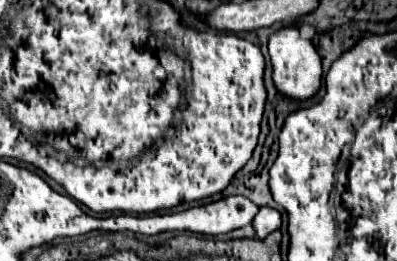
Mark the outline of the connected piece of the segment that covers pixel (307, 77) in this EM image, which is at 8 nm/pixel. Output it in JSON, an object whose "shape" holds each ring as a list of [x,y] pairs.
{"shape":[[[284,26],[276,30],[270,40],[268,40],[268,52],[270,60],[274,66],[274,84],[276,88],[292,98],[312,98],[316,90],[320,88],[320,78],[322,78],[322,66],[320,66],[320,56],[316,54],[314,46],[310,40],[300,36],[300,30],[296,26]]]}

